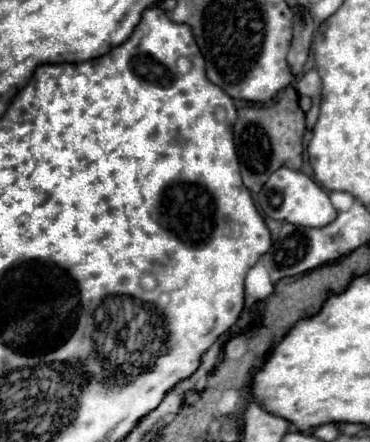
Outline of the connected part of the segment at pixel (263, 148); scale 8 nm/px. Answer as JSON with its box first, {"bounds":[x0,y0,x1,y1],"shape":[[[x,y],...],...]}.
{"bounds":[234,86,304,192],"shape":[[[288,86],[282,92],[282,98],[274,106],[266,108],[240,108],[238,118],[234,122],[234,142],[236,142],[236,154],[240,158],[240,170],[242,180],[248,190],[260,192],[264,186],[264,180],[272,172],[276,172],[282,166],[288,166],[292,170],[300,170],[302,166],[302,136],[304,136],[304,112],[298,104],[298,94],[292,86]]]}

